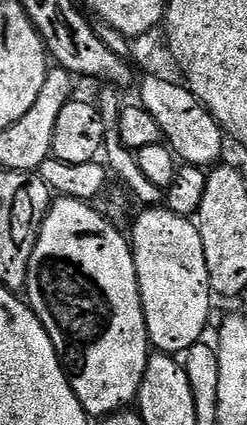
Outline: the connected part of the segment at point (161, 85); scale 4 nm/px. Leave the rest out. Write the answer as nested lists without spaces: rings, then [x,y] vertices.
[[[143,76],[140,89],[142,90],[142,98],[140,98],[142,108],[148,111],[148,115],[152,115],[152,119],[156,119],[156,123],[160,123],[165,144],[185,164],[214,167],[223,160],[224,130],[218,124],[218,120],[202,106],[202,100],[189,87],[185,84],[168,83],[164,79],[148,81]]]

